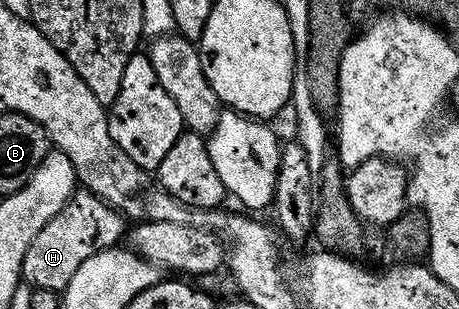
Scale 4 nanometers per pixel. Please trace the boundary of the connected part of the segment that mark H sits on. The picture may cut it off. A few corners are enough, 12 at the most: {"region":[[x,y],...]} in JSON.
{"region":[[79,190],[29,242],[22,279],[66,288],[124,221]]}

